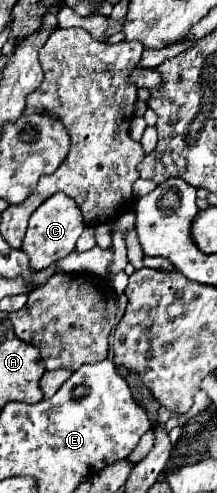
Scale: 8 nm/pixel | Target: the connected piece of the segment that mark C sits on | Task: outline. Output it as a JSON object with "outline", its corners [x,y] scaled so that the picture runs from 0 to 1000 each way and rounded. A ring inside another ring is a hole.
{"outline":[[[295,391],[240,396],[147,432],[120,481],[101,489],[101,509],[129,513],[138,538],[157,546],[212,546],[249,529],[267,529],[341,509],[341,497],[387,465],[396,465],[396,452],[378,448],[378,428],[350,416],[350,408]]]}

